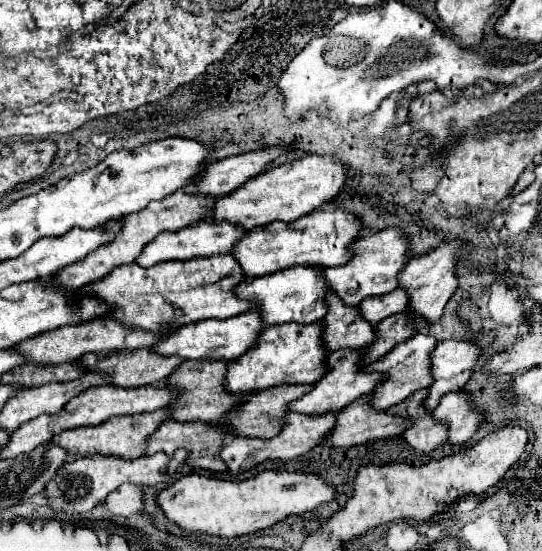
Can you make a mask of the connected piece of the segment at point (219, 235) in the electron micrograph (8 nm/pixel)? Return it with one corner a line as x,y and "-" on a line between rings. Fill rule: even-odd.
197,222
195,226
187,226
183,230
177,232
163,232
157,234
145,248
143,254
139,254
139,258
135,260
139,266
149,268
155,266
159,262
167,262
167,260
191,260
191,258
205,258
205,256
215,256
215,254
225,254
229,250
233,250
233,244
245,234
243,228
239,226
231,226
227,222
221,224
209,224
209,222

